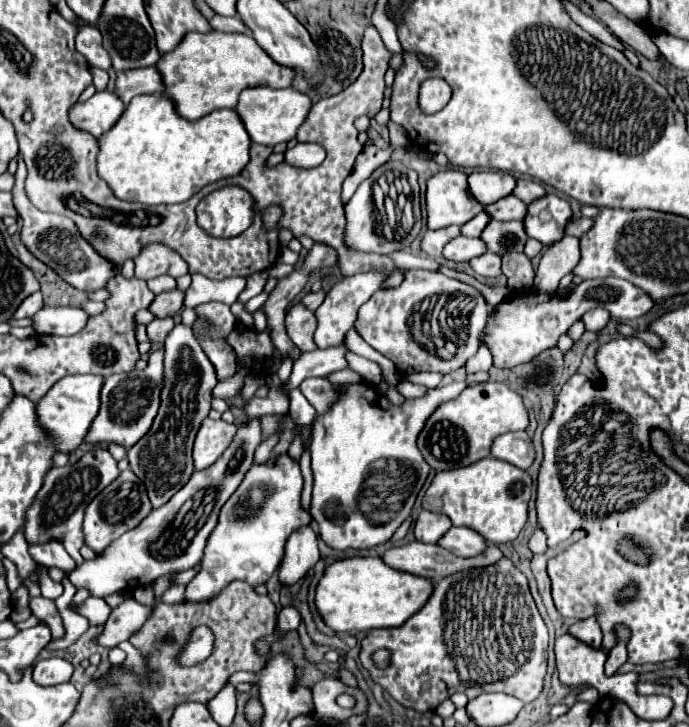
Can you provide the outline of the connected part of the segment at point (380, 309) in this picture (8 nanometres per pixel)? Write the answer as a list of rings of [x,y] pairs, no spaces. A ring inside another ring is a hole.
[[[409,269],[405,273],[405,279],[399,287],[387,287],[387,289],[381,289],[377,291],[359,311],[359,317],[357,317],[357,323],[355,323],[355,329],[357,333],[375,349],[379,351],[381,355],[385,355],[387,359],[391,359],[395,363],[395,367],[407,375],[407,373],[419,373],[419,371],[435,371],[435,373],[453,373],[457,371],[459,367],[463,367],[467,363],[467,359],[471,359],[477,349],[479,349],[479,337],[485,329],[485,323],[487,323],[487,317],[489,317],[489,305],[485,303],[483,295],[473,289],[471,285],[465,285],[461,281],[455,281],[455,279],[449,279],[445,277],[443,273],[433,273],[433,271],[421,271],[421,269]],[[443,291],[447,293],[465,293],[469,297],[473,297],[475,301],[475,307],[469,315],[469,337],[465,341],[463,347],[457,349],[457,355],[453,359],[441,359],[436,353],[432,353],[424,346],[420,345],[413,338],[411,331],[409,317],[413,315],[417,303],[423,303],[423,299],[427,299],[429,295],[441,295]]]

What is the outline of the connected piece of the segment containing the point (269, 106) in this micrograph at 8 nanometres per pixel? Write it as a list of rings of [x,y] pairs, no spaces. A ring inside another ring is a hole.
[[[251,87],[239,95],[239,103],[235,105],[237,115],[241,117],[249,137],[259,145],[277,145],[281,141],[289,141],[297,135],[299,125],[305,121],[311,109],[311,99],[291,87],[287,89],[269,89],[269,87]]]

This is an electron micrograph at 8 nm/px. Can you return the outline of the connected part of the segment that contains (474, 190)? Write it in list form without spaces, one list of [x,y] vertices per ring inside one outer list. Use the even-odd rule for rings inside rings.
[[[473,171],[467,181],[471,195],[483,205],[489,205],[505,195],[511,195],[515,187],[515,177],[509,173],[505,177],[499,171]]]

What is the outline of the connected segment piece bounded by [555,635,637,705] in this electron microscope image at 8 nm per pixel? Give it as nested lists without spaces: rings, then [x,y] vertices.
[[[571,635],[557,637],[555,641],[555,655],[557,655],[557,673],[559,681],[567,687],[577,687],[577,685],[593,685],[601,695],[613,695],[617,699],[625,699],[625,703],[635,705],[637,695],[633,691],[633,681],[629,679],[607,679],[603,675],[603,665],[605,665],[605,652],[603,649],[593,649],[579,639],[573,639]]]

